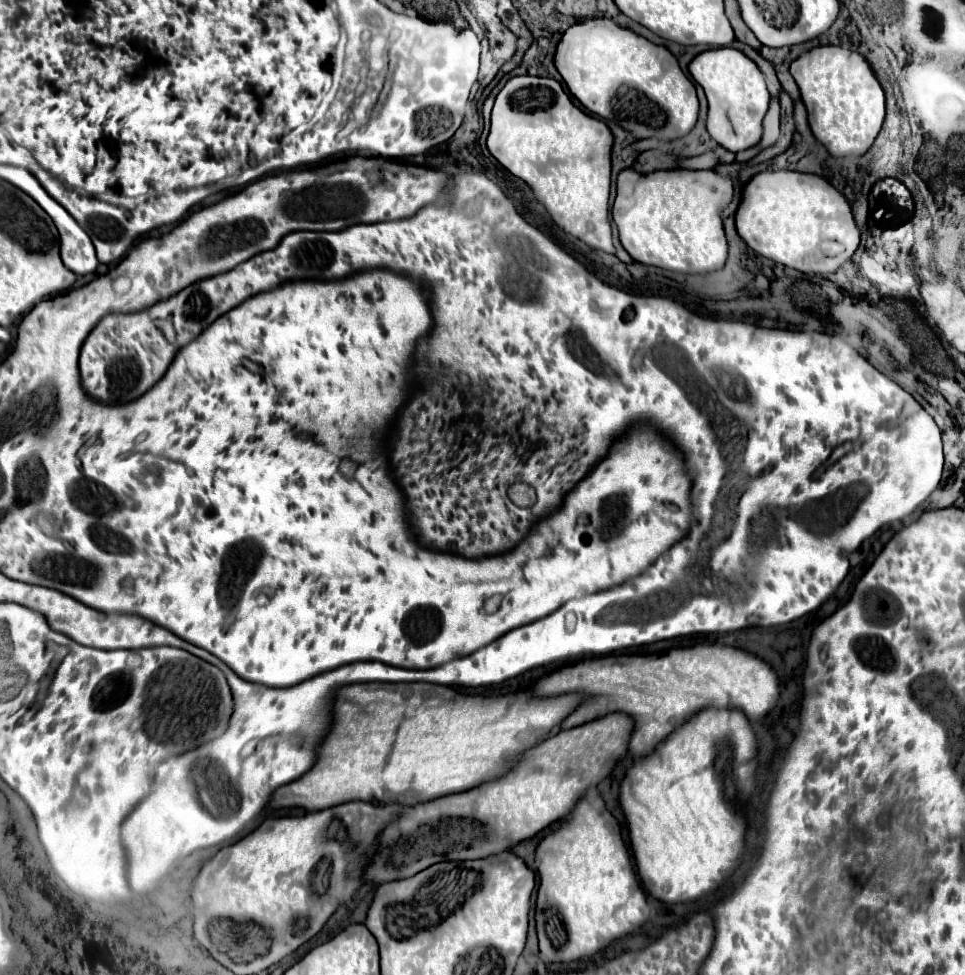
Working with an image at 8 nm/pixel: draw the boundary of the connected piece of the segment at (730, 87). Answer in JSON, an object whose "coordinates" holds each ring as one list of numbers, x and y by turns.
{"coordinates":[[723,47,723,49,709,49,699,53,689,63,689,73,703,87,709,101,709,111,707,111,709,135,719,145,723,145,727,151,733,153,757,145,763,135,761,121,767,113,769,97,771,97,759,67,741,51,733,47]]}

